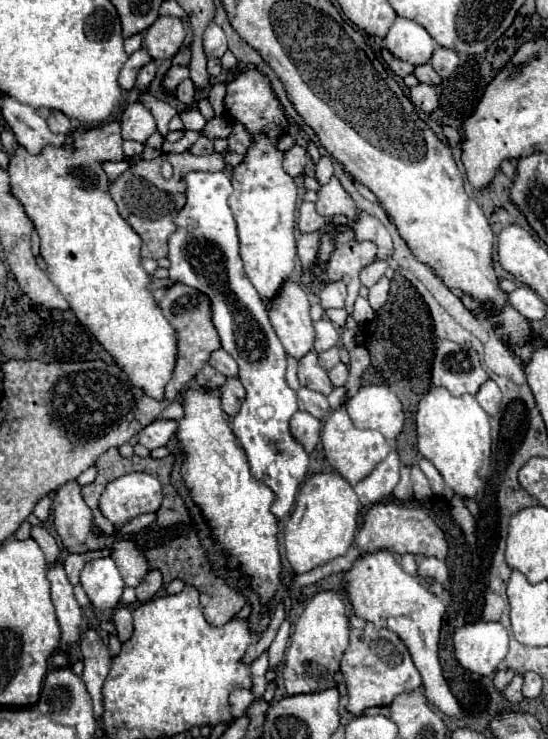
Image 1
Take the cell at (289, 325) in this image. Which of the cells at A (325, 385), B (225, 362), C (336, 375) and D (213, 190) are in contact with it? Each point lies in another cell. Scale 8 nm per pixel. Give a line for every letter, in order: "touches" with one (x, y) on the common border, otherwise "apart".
A: touches (304, 354)
B: apart
C: apart
D: touches (274, 329)

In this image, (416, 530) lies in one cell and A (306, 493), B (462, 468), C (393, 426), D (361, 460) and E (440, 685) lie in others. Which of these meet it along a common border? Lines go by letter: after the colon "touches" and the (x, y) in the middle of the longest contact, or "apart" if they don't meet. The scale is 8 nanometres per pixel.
A: touches (355, 533)
B: apart
C: apart
D: apart
E: touches (381, 549)

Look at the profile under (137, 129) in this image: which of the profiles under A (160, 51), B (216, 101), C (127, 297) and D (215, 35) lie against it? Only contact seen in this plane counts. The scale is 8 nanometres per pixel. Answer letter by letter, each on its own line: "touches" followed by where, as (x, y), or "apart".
A: apart
B: apart
C: touches (120, 129)
D: apart

